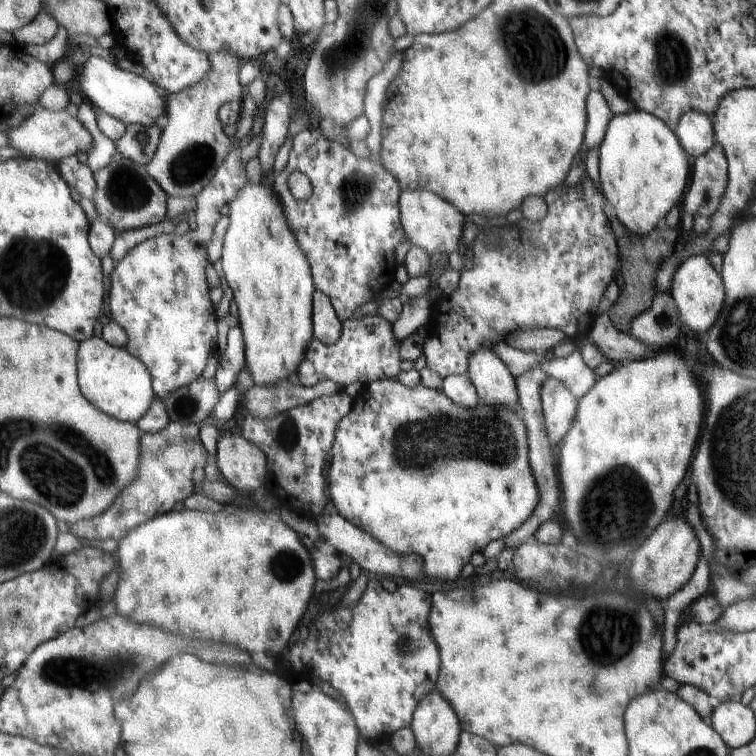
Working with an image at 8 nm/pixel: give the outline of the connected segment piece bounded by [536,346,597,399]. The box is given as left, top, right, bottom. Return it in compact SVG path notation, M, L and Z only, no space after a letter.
M577 346L567 358L556 357L536 367L540 367L549 377L559 380L577 399L582 398L597 381L594 371L582 360Z

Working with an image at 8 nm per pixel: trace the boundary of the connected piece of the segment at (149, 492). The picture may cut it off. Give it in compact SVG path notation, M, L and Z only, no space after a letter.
M169 421L164 430L141 433L140 466L137 468L137 477L118 493L114 504L104 514L71 524L69 533L86 540L118 542L135 529L135 526L158 515L169 513L176 502L182 502L190 494L194 494L194 488L201 486L204 480L202 468L206 466L206 460L208 454L200 442L200 432L196 425L186 426L183 423Z

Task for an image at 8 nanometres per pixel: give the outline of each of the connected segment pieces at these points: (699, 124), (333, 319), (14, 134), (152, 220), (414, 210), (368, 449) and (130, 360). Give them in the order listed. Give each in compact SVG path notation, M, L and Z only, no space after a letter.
M690 111L680 118L676 126L681 145L692 160L704 156L716 144L716 131L712 119L702 113Z
M317 291L314 298L315 338L326 346L330 346L340 340L341 330L341 319L337 317L329 295Z
M42 106L36 107L23 125L10 128L9 137L10 146L21 151L23 157L45 161L54 159L60 161L62 158L77 155L80 151L89 152L94 142L92 134L77 116L66 111L51 111Z
M122 157L113 160L105 169L95 174L97 193L95 206L99 218L108 218L116 232L139 229L162 223L166 216L166 194L160 190L157 179L152 178L141 164Z
M403 190L400 194L401 225L411 244L432 254L452 254L458 250L464 216L461 211L432 191Z
M375 380L370 382L368 385L360 387L358 393L353 397L354 403L354 414L348 413L346 418L342 420L342 426L337 426L338 429L338 442L333 442L334 445L334 454L330 454L330 466L327 470L327 477L329 478L329 491L330 498L336 506L337 513L341 517L344 517L348 522L351 522L356 528L360 528L364 532L367 532L372 538L375 538L378 542L381 542L384 546L387 546L389 549L392 549L398 555L412 555L414 554L417 558L422 559L423 574L426 579L435 582L449 583L454 582L458 576L460 576L460 570L468 564L470 556L474 552L480 552L484 550L492 540L500 538L501 536L506 536L508 533L512 533L513 530L516 530L519 526L525 524L526 521L532 516L532 512L536 510L538 504L540 504L540 491L537 487L537 481L533 475L533 469L529 463L529 437L528 431L525 429L525 422L523 418L523 410L518 408L516 411L507 411L506 409L497 409L490 405L485 405L482 402L479 402L475 407L463 407L457 404L454 404L444 393L440 394L436 389L429 389L423 385L418 385L415 387L407 387L405 384L397 380Z
M98 336L81 343L79 358L81 389L99 409L115 419L135 425L149 412L156 394L153 391L152 375L141 359Z

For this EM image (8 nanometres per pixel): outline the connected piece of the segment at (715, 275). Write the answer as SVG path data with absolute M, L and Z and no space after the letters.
M692 255L684 259L671 278L668 292L676 302L680 321L690 330L704 334L713 328L724 304L724 286L720 273L710 266L707 256Z

